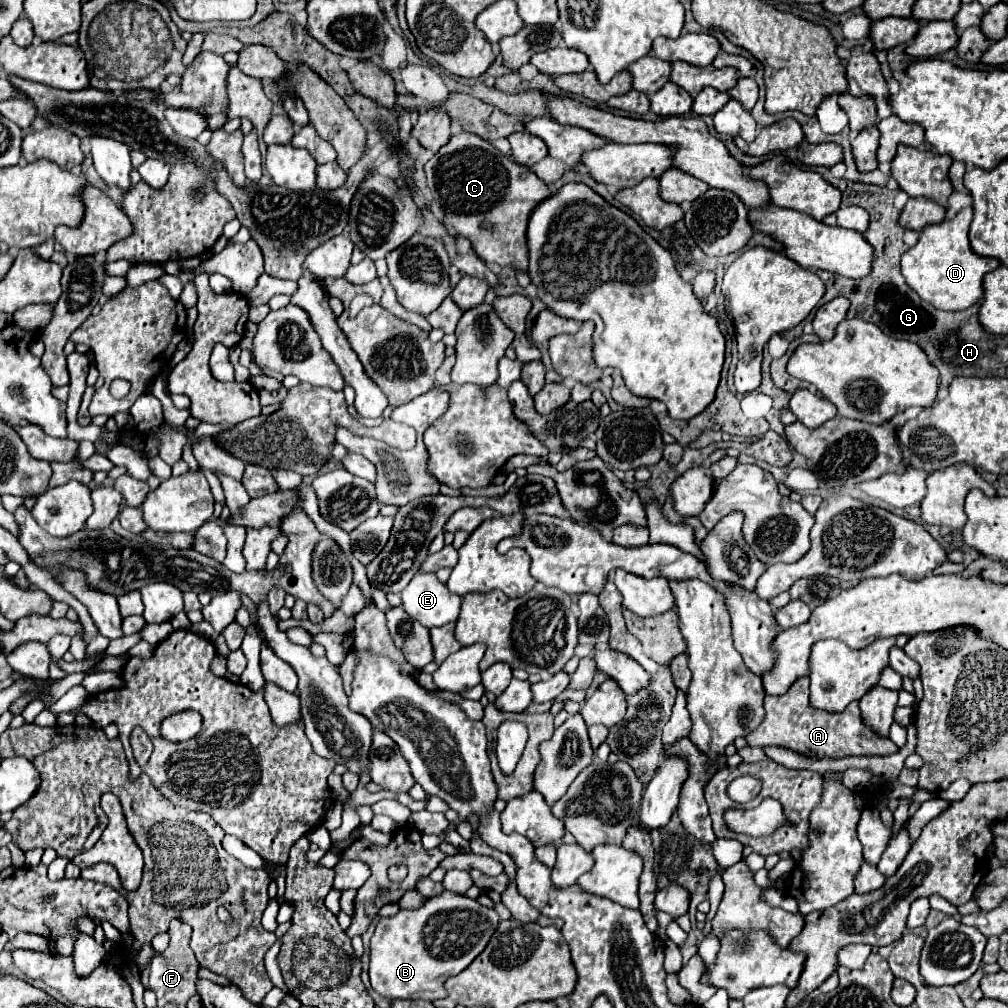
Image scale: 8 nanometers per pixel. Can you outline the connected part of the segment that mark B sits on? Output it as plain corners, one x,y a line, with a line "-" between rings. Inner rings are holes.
454,891
428,897
418,909
400,909
394,917
382,917
370,941
372,989
388,999
442,999
444,981
464,971
484,951
496,929
494,909

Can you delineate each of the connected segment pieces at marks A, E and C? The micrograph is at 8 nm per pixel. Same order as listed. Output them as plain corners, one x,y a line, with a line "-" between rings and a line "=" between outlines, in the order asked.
808,677
794,681
784,695
766,695
764,709
764,723
756,731
746,735
750,747
778,745
816,759
842,759
850,755
892,755
898,751
898,747
888,737
878,735
862,721
858,701
852,701
842,713
824,713
812,709
808,703
=
434,573
416,575
400,597
406,613
428,629
452,623
460,613
460,597
450,593
=
460,133
452,135
450,141
424,165
426,179
430,191
434,191
436,201
444,209
446,221
452,225
452,229
466,237
476,255
490,263
498,263
502,267
520,267
524,269
528,265
528,253
526,253
526,225
532,209
544,199
550,197
550,191
542,179
536,177
528,167
518,165
510,161
506,155
502,155
490,141
484,141
482,137
474,133

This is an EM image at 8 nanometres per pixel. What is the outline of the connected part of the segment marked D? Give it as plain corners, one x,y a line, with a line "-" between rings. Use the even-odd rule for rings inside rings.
972,207
962,209
954,219
922,229
918,243
902,255
902,275
906,283
928,303
942,311
964,311
978,303
984,295
982,279
994,271
1000,261
994,257
976,255
968,241
968,229
972,221

